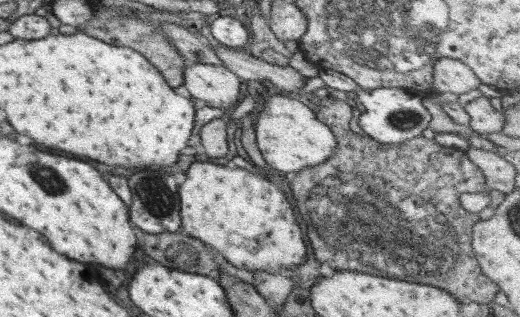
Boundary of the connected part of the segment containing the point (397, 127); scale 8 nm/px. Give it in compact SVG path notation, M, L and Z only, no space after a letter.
M320 69L319 75L326 85L332 89L344 91L352 95L365 107L359 116L358 124L366 132L381 144L396 144L405 142L421 135L423 130L430 125L431 113L423 106L422 96L401 88L383 88L367 91L361 89L348 76L331 69Z

